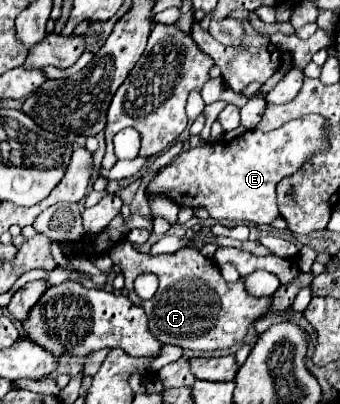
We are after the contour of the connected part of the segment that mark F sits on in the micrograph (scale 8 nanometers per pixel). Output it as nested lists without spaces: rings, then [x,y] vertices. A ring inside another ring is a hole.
[[[128,240],[116,244],[110,252],[114,264],[122,268],[128,298],[142,306],[148,314],[150,332],[162,342],[190,350],[222,350],[236,342],[242,342],[248,326],[270,308],[270,298],[254,298],[244,290],[244,282],[230,284],[222,278],[218,264],[212,258],[202,256],[198,250],[184,248],[176,254],[140,254]],[[142,272],[158,276],[160,286],[150,300],[142,300],[134,292],[134,280]]]

